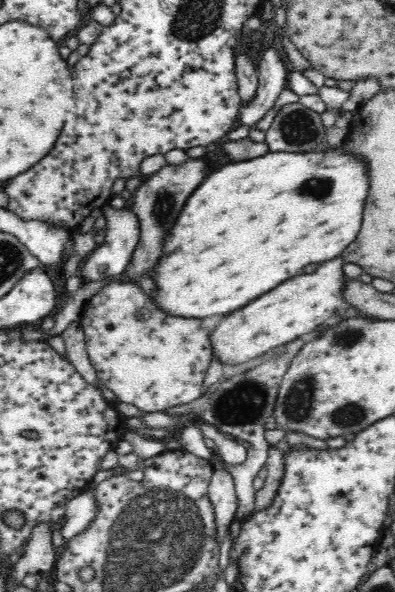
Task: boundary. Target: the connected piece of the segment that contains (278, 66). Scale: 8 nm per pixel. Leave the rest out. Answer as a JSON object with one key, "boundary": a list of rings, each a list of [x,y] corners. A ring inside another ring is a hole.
{"boundary":[[[274,46],[264,50],[258,67],[258,89],[250,101],[243,103],[238,112],[238,123],[246,129],[255,129],[274,109],[280,91],[288,81],[289,73],[284,66],[284,61]]]}

